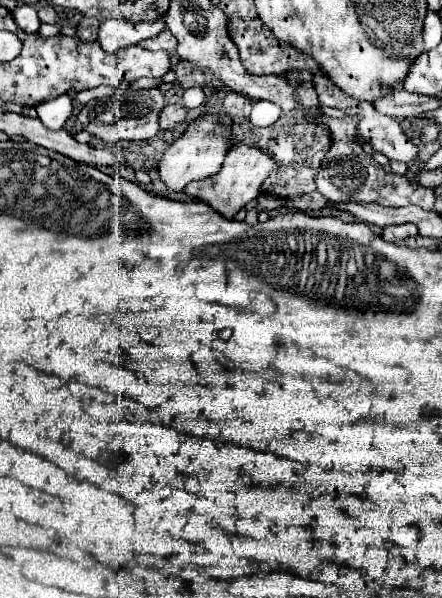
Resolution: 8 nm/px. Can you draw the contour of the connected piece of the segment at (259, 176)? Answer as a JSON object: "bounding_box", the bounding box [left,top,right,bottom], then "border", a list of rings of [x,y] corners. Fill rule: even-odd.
{"bounding_box":[185,144,277,218],"border":[[[235,144],[227,156],[225,162],[221,166],[221,170],[215,176],[209,176],[207,180],[201,182],[191,182],[185,186],[185,194],[207,202],[209,206],[213,206],[219,214],[223,214],[225,218],[235,216],[235,212],[239,208],[243,208],[247,202],[255,200],[261,192],[261,184],[263,180],[277,170],[277,162],[259,146],[251,146],[251,144]]]}

